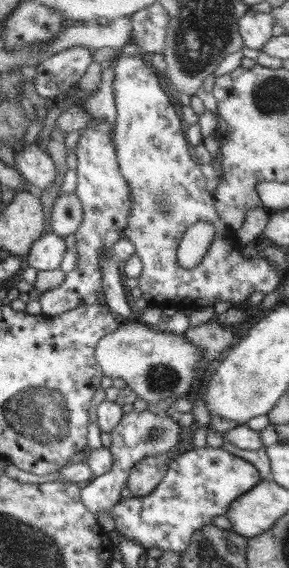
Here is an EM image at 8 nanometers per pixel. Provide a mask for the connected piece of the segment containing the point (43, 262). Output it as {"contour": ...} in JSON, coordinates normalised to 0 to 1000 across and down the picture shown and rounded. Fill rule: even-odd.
{"contour":[[[183,408],[145,412],[114,426],[104,444],[87,451],[104,470],[152,477],[204,474],[228,445],[221,419]]]}

